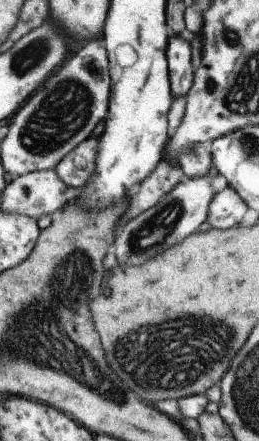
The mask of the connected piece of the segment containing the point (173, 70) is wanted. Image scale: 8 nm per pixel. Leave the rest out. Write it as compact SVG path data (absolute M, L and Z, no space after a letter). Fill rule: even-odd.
M189 33L170 34L166 45L166 61L170 93L173 97L183 97L191 87L191 47Z

